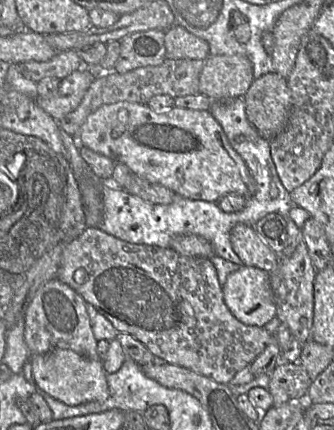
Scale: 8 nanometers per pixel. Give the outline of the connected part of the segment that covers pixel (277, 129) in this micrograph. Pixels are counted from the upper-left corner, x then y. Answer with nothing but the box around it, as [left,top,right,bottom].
[243,72,292,140]

